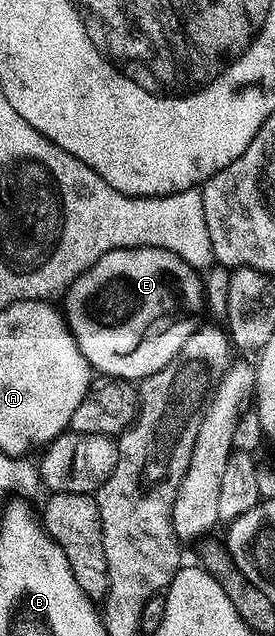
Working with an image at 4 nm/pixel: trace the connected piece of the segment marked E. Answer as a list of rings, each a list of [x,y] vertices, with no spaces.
[[[137,246],[112,250],[99,256],[99,260],[95,260],[95,264],[91,264],[91,268],[87,268],[87,272],[80,274],[64,291],[65,322],[75,336],[83,356],[98,375],[140,380],[166,366],[197,330],[199,319],[193,314],[199,313],[205,302],[201,278],[202,275],[193,270],[191,264],[175,256],[175,252],[167,252],[167,248]]]

